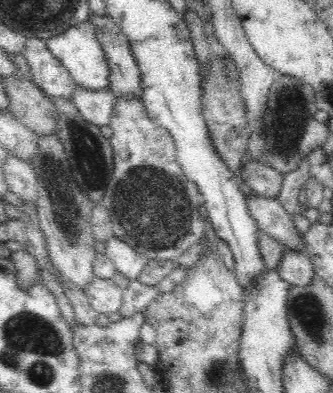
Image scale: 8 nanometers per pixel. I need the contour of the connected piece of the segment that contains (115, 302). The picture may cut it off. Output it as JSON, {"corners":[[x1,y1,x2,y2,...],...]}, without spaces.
{"corners":[[94,277,93,283,89,283,84,293,93,309,100,314,113,318,122,306,122,289,113,280]]}

